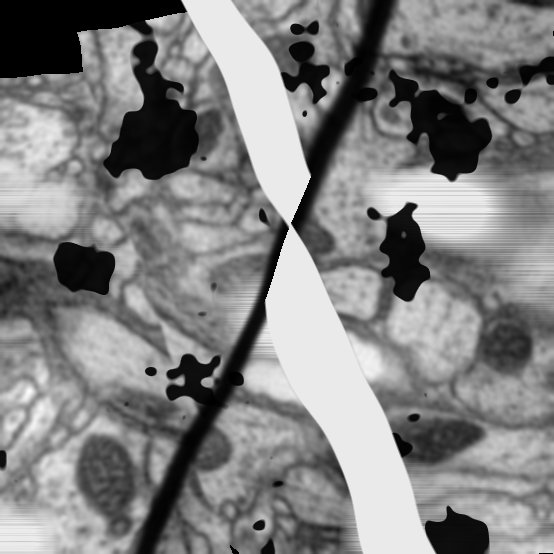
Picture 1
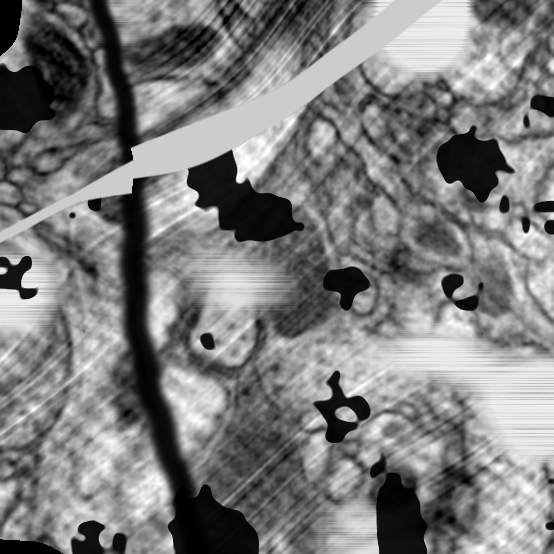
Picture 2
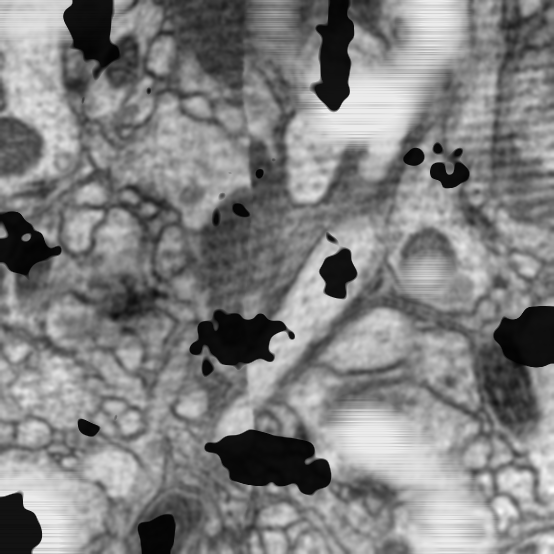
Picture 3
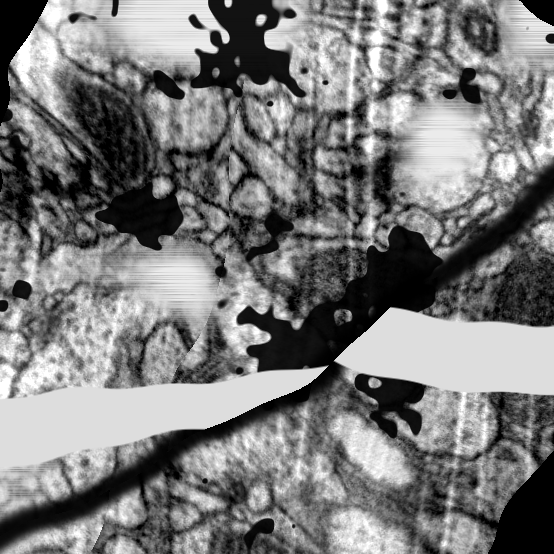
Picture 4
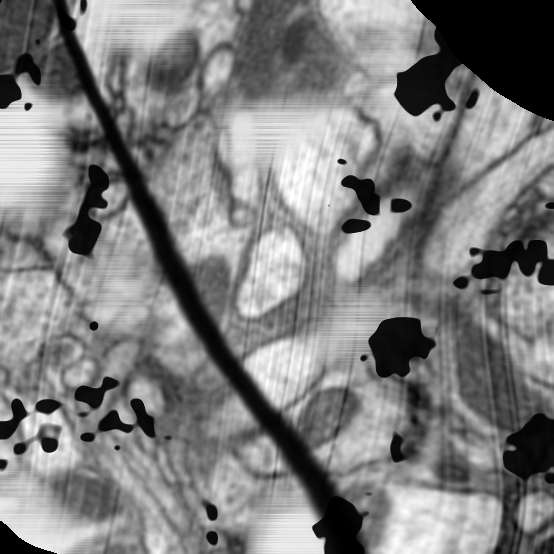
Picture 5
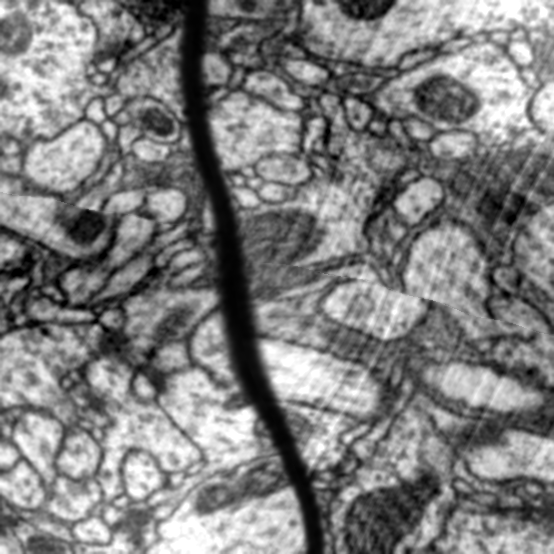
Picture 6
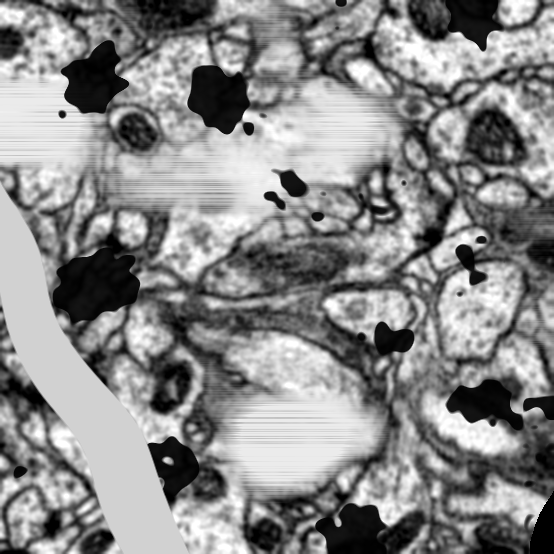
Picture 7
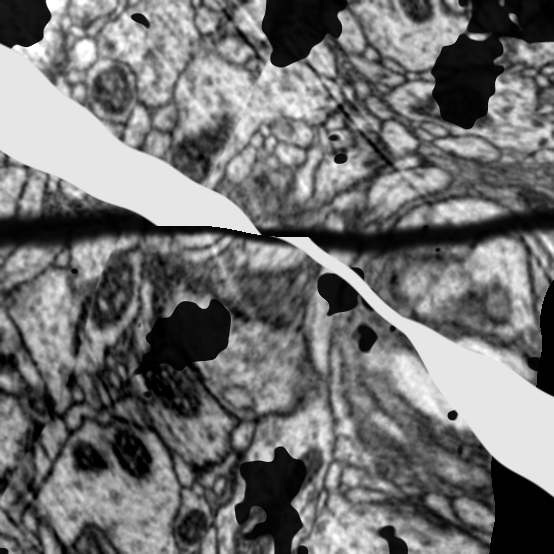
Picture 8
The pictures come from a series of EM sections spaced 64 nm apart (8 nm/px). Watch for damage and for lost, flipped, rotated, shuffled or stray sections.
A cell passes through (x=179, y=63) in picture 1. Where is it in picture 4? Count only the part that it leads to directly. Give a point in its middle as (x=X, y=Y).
(x=387, y=64)

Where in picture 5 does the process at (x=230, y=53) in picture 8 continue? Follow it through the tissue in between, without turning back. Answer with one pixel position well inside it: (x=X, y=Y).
(x=81, y=278)

